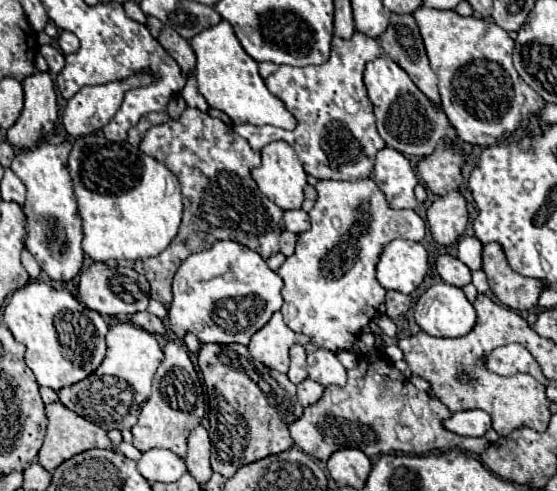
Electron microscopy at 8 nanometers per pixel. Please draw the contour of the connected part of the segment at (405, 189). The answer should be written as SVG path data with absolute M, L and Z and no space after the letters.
M384 146L376 154L374 180L386 192L390 206L394 208L416 208L418 206L418 200L414 196L418 174L412 162L402 152L390 146Z

